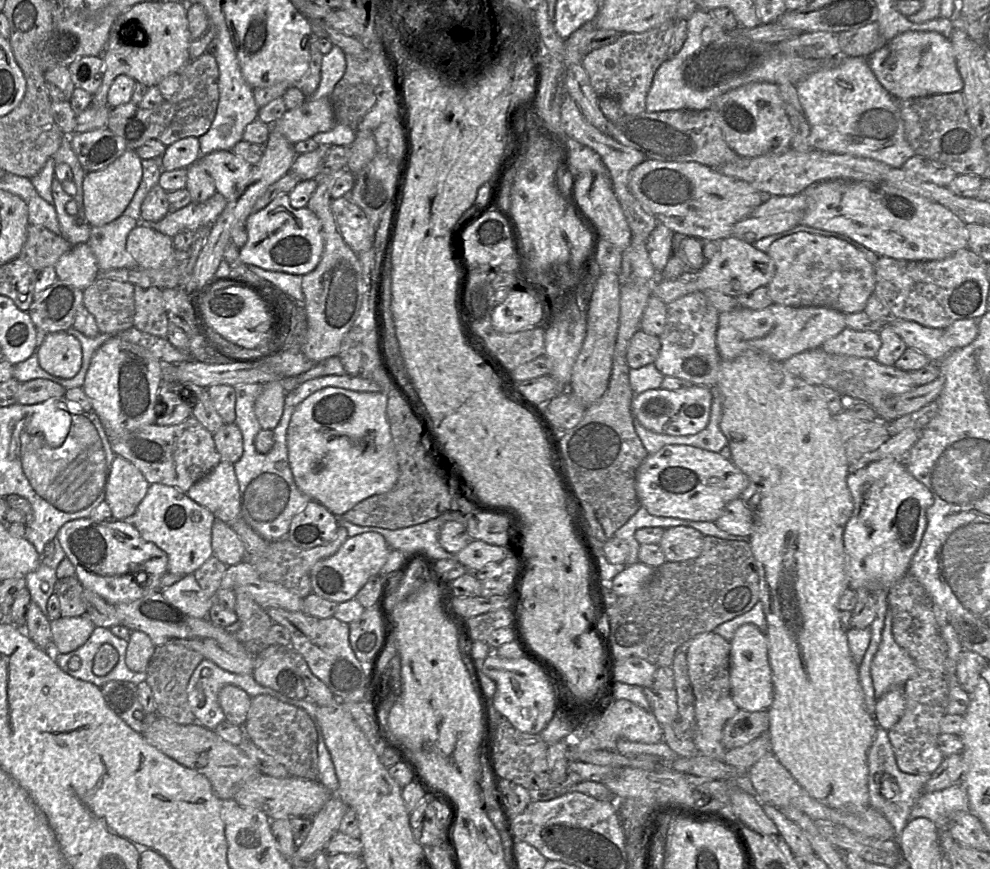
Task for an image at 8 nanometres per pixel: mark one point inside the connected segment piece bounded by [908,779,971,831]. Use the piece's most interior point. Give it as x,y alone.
940,806

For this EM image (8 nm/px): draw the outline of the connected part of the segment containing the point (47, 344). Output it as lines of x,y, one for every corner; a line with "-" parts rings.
67,331
49,332
37,348
38,362
42,369
60,378
72,378
82,362
80,342

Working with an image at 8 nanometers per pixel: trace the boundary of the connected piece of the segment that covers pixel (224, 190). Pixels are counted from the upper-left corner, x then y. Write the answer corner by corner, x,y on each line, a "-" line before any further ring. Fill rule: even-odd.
218,150
197,161
213,178
215,188
226,200
232,199
249,178
252,165
232,151

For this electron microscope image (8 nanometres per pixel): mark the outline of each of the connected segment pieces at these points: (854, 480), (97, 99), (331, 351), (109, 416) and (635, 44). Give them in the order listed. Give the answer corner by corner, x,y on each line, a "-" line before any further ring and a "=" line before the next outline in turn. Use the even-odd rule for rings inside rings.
884,458
875,462
871,462
866,467
851,472
847,478
847,485
852,494
854,503
853,513
845,526
843,535
845,547
845,570
848,577
849,588
857,591
861,587
875,586
888,591
908,572
912,559
918,550
927,525
926,510
933,503
932,493
908,472
903,460
892,458
=
144,1
135,4
120,14
111,26
106,49
101,55
106,64
106,71
101,86
92,97
91,105
108,106
109,88
120,74
126,74
150,87
157,86
169,74
179,73
191,61
189,45
190,32
186,4
180,1
-
129,16
126,27
129,27
129,35
131,32
131,40
135,41
130,45
119,45
122,31
119,29
120,23
-
130,25
136,25
137,31
132,31
=
323,166
323,171
314,177
317,188
306,206
319,219
324,240
320,262
313,271
302,277
304,312
307,318
307,334
302,352
313,362
338,356
345,336
359,315
364,295
364,280
358,256
343,240
330,206
331,188
344,171
345,168
330,170
=
114,335
94,353
82,388
102,426
123,432
155,424
155,406
161,383
161,362
143,347
=
676,20
668,21
645,32
624,34
613,44
585,55
582,65
596,94
616,99
625,114
637,115
646,111
646,98
653,77
668,58
675,23

